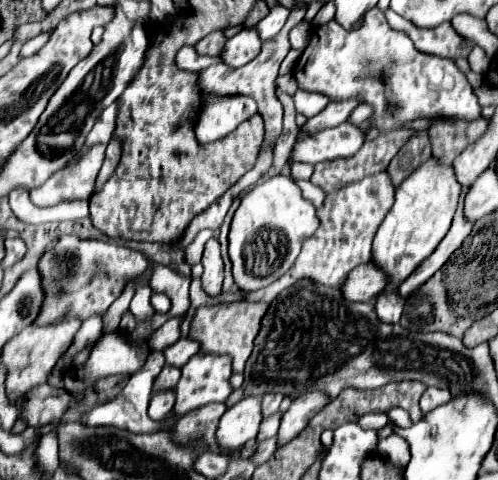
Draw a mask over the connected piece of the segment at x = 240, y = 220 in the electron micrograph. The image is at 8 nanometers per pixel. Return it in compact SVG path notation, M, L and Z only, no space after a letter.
M277 175L255 185L241 197L229 231L229 257L237 287L255 291L279 279L295 263L303 241L313 235L317 225L317 209L311 201L303 199L293 177Z

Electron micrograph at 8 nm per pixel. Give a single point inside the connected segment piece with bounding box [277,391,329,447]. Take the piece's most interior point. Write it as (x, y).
(303, 408)

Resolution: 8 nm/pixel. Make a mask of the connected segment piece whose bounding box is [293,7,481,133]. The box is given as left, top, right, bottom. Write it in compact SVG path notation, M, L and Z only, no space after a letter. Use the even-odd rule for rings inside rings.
M379 7L365 13L359 29L347 31L337 25L337 21L319 25L299 57L293 75L299 81L299 89L323 93L331 101L357 97L369 103L373 107L371 125L383 133L425 117L447 115L463 121L481 119L479 99L455 61L417 51L407 33L389 27Z

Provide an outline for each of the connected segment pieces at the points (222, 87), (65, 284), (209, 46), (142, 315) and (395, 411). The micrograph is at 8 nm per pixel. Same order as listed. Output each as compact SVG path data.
M295 3L295 7L291 9L289 17L287 17L287 23L283 25L281 33L277 33L277 37L273 37L273 41L265 41L263 43L263 49L261 53L249 61L247 65L243 65L241 69L229 69L229 65L225 63L219 63L219 65L211 65L207 69L203 69L199 73L199 87L201 87L201 93L219 93L219 95L235 95L235 93L241 93L241 95L249 95L257 101L257 107L259 107L259 113L265 121L265 139L263 139L263 147L271 147L277 137L281 135L281 119L283 119L283 107L275 95L275 79L277 79L277 73L279 73L279 65L281 61L285 59L285 55L289 53L291 45L289 45L289 31L293 29L293 25L297 25L305 13L307 13L307 7L305 3Z
M61 235L57 245L43 251L37 263L45 299L35 325L53 325L53 321L61 321L63 317L77 317L81 321L93 315L103 317L109 305L121 295L127 281L141 275L149 265L151 259L141 251L107 241L85 241L73 235Z
M215 31L215 33L209 33L207 37L203 37L195 45L195 49L197 49L199 55L221 55L221 49L223 49L225 41L227 41L225 33L223 31Z
M149 283L137 285L135 297L133 297L129 306L129 311L135 316L137 323L143 323L143 321L147 321L147 319L151 319L155 315L155 309L153 309L149 297L151 297Z
M393 407L393 409L387 411L387 415L389 415L389 419L391 419L397 427L409 427L409 425L411 425L411 419L409 419L409 415L405 413L405 409Z

